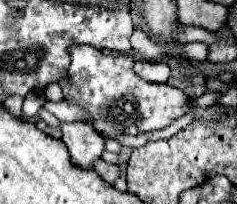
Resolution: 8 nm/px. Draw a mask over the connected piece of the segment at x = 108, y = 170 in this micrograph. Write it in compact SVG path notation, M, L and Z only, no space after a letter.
M96 161L96 165L94 165L94 171L106 181L106 183L114 183L118 177L120 177L120 167L118 165L110 165L110 163L106 163L106 161Z

